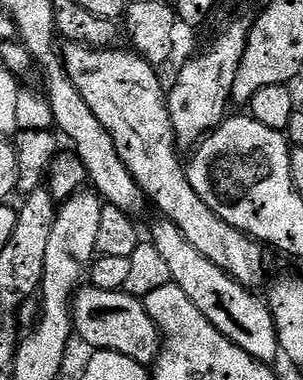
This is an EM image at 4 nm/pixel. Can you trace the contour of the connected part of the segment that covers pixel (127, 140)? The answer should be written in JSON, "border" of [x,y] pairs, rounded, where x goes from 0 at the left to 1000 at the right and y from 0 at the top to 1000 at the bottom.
{"border":[[[221,111],[205,124],[208,176],[228,189],[254,242],[307,284],[307,305],[333,316],[347,347],[373,358],[386,411],[439,463],[439,474],[492,518],[535,571],[558,576],[611,621],[611,632],[677,684],[703,684],[729,716],[769,726],[802,753],[855,758],[878,737],[878,695],[868,692],[871,650],[818,616],[769,600],[729,568],[716,568],[637,505],[607,418],[591,418],[594,387],[578,379],[578,350],[551,282],[545,216],[525,208],[528,187],[482,163],[462,142],[429,126],[356,126],[310,132],[300,121],[271,121],[251,111]]]}

